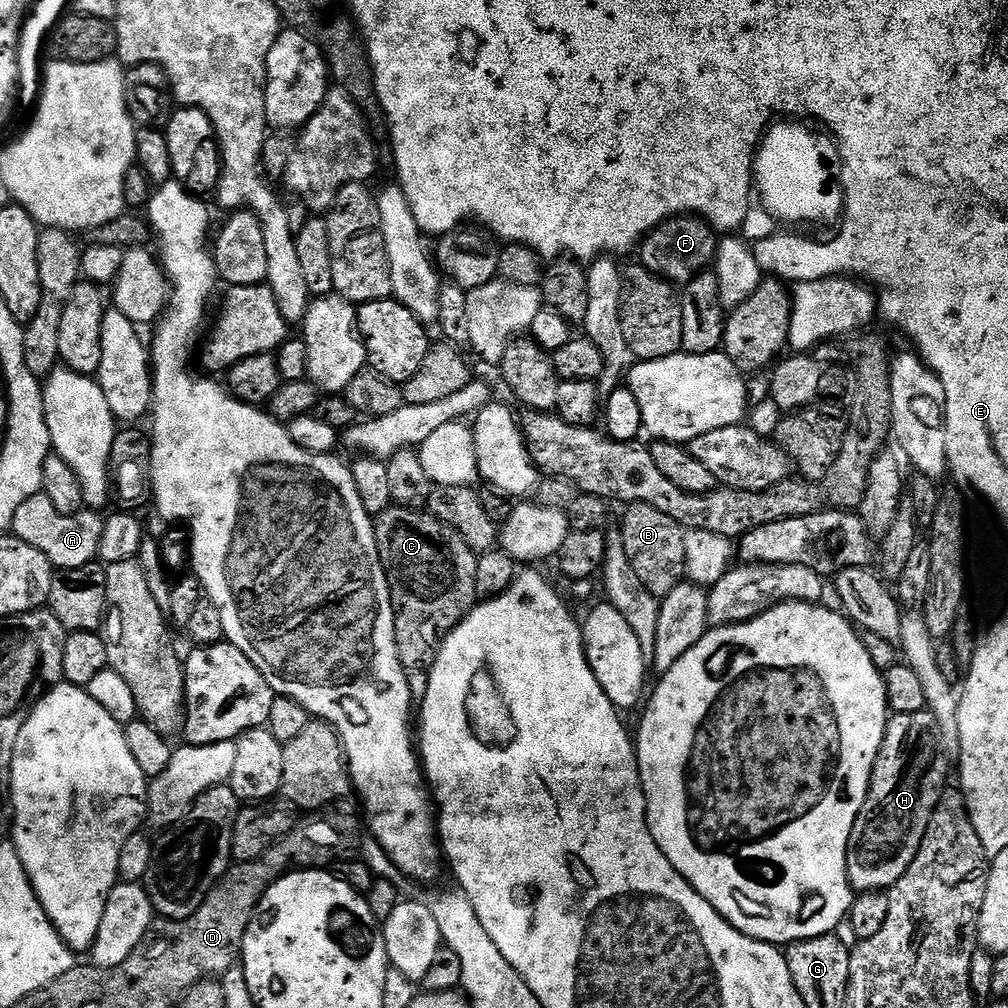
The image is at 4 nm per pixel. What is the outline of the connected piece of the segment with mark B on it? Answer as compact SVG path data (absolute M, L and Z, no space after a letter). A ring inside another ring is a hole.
M649 504L627 505L624 524L619 525L622 546L626 550L626 558L638 574L638 582L646 586L652 596L662 598L674 590L686 576L684 563L686 563L685 529L681 528L674 518L666 518L662 510L654 510Z

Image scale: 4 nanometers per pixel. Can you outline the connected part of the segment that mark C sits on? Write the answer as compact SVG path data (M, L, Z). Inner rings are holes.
M389 507L375 517L376 545L384 573L392 595L394 630L398 658L405 669L427 669L436 660L444 639L460 625L464 617L476 607L476 579L478 578L478 556L466 546L462 534L434 518L427 510Z

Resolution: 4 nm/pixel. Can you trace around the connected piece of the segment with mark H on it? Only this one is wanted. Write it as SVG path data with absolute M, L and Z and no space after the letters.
M925 710L889 715L866 800L858 810L848 843L846 870L853 893L883 892L906 874L918 846L922 846L934 806L949 783L948 763L950 757L944 752L934 714Z

